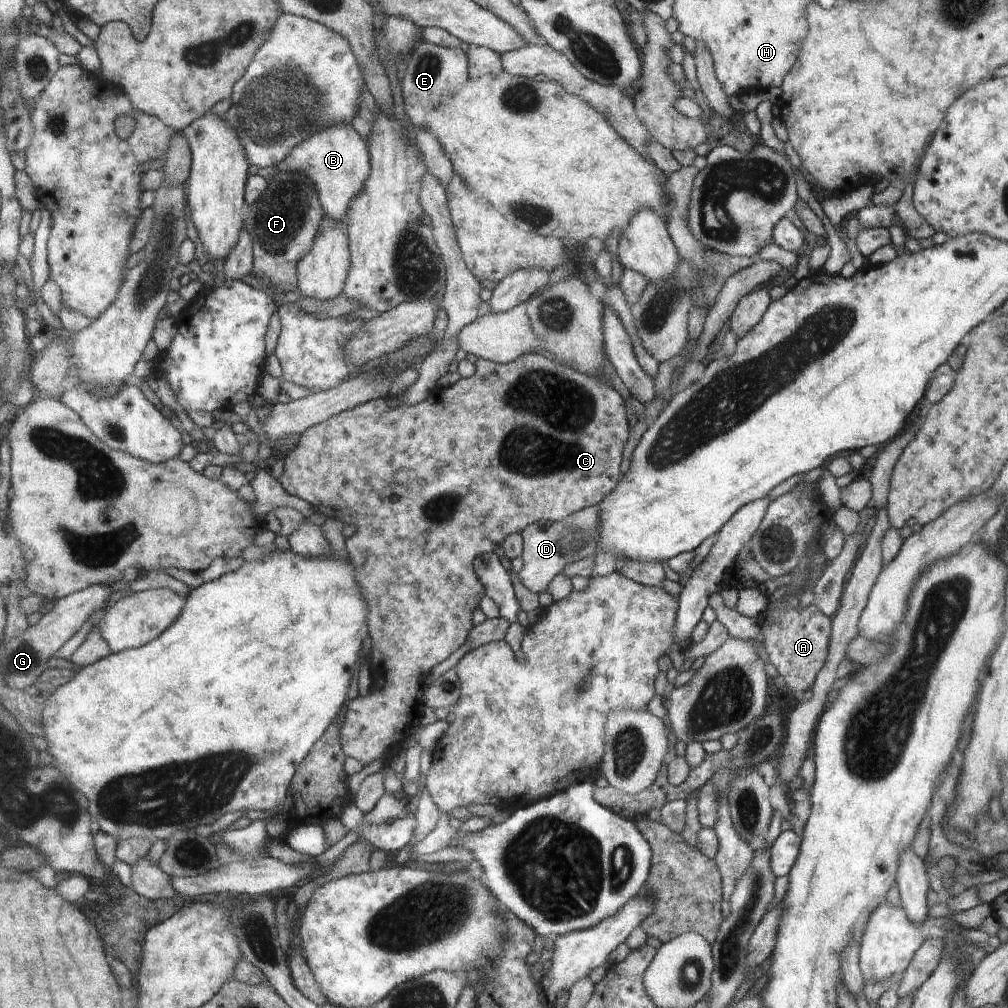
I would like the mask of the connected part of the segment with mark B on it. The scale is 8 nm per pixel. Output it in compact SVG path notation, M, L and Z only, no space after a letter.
M336 121L313 132L299 142L299 145L294 146L288 158L278 168L308 176L317 189L317 197L325 209L325 214L335 221L346 221L349 206L364 189L369 178L372 159L369 157L368 142L359 132L350 123Z

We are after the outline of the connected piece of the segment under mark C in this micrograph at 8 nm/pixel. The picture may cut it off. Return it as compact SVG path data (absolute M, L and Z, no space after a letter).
M526 353L522 357L518 357L516 361L509 363L495 363L486 359L478 358L476 362L476 370L472 376L468 378L460 377L458 382L455 382L450 388L442 389L441 386L434 387L428 398L425 398L419 405L407 407L402 404L396 404L395 401L390 399L377 399L376 401L367 402L364 405L358 405L357 407L351 408L350 410L338 413L333 417L329 417L324 422L318 423L317 425L311 426L308 430L305 430L301 434L300 441L295 448L285 452L283 454L284 460L284 471L281 477L278 479L281 482L281 485L284 487L284 490L290 495L295 496L301 499L304 499L306 502L309 502L316 512L321 512L330 518L337 518L346 524L348 534L345 539L345 552L348 558L348 562L353 564L355 568L355 575L358 578L359 585L362 586L362 592L366 602L369 604L369 627L370 627L370 638L372 645L371 652L371 666L382 667L382 672L385 675L384 680L380 680L380 686L382 688L375 692L369 692L366 696L358 696L355 699L352 699L349 702L349 705L344 708L345 722L342 729L339 731L341 735L341 747L345 751L347 757L355 758L359 760L363 766L378 760L380 757L390 758L390 760L400 752L402 746L402 740L404 738L411 738L412 735L412 720L420 720L420 716L423 716L422 710L424 710L424 680L426 680L426 674L436 667L436 664L441 664L444 662L452 653L456 652L462 645L465 644L465 641L469 638L469 634L473 630L472 624L472 613L478 606L480 606L481 598L486 596L485 587L481 583L481 579L478 578L476 573L476 566L472 566L472 560L476 556L483 555L484 553L491 553L493 550L498 550L498 546L502 546L503 542L506 542L506 538L510 538L510 534L521 533L521 530L524 530L526 526L532 523L540 522L556 522L562 521L566 517L569 517L571 514L577 513L579 510L585 509L586 507L592 505L599 505L603 499L606 497L606 494L613 492L614 486L619 484L618 476L620 476L620 462L622 462L622 451L624 450L624 445L626 440L628 440L628 422L626 422L626 410L624 410L624 400L620 398L620 394L616 390L612 390L612 385L608 386L604 380L598 380L598 377L593 377L592 375L587 375L581 373L580 371L573 369L572 367L561 364L560 361L554 361L546 356L539 355L538 353Z

